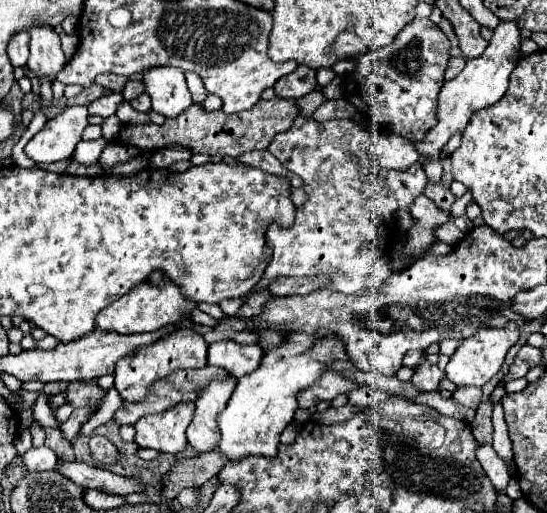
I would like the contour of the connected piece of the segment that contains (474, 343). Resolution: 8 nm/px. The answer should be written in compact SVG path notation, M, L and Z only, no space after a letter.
M509 325L507 329L481 329L481 331L477 331L473 337L465 339L457 347L457 351L451 355L449 365L447 365L449 381L453 381L457 387L461 387L461 385L483 387L491 377L495 377L499 373L507 351L517 343L517 339L519 339L519 331L513 325Z

